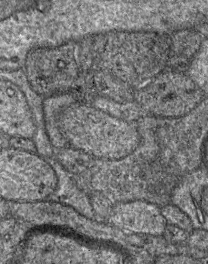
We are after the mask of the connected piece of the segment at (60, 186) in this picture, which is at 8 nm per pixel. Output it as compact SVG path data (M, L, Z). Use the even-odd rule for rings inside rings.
M55 157L47 160L58 178L57 187L47 197L47 200L71 206L77 212L91 220L97 219L97 215L89 199L89 194L77 186L75 175L66 170Z

